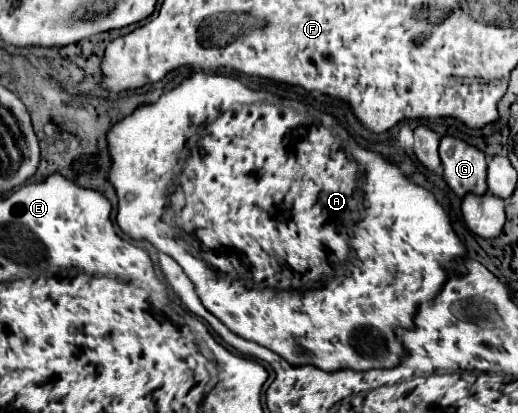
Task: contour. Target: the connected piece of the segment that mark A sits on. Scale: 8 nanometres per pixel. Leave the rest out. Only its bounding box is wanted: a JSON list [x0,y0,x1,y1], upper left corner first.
[108,74,466,372]

